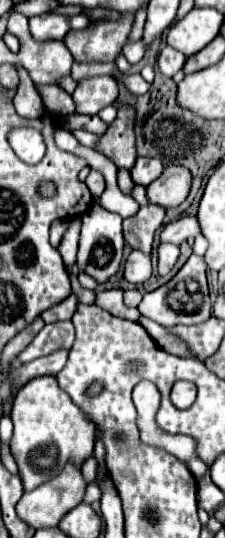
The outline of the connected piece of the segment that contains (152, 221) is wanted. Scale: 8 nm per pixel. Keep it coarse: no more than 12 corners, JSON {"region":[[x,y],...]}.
{"region":[[141,206],[131,218],[137,248],[151,254],[153,234],[163,224],[165,208]]}

